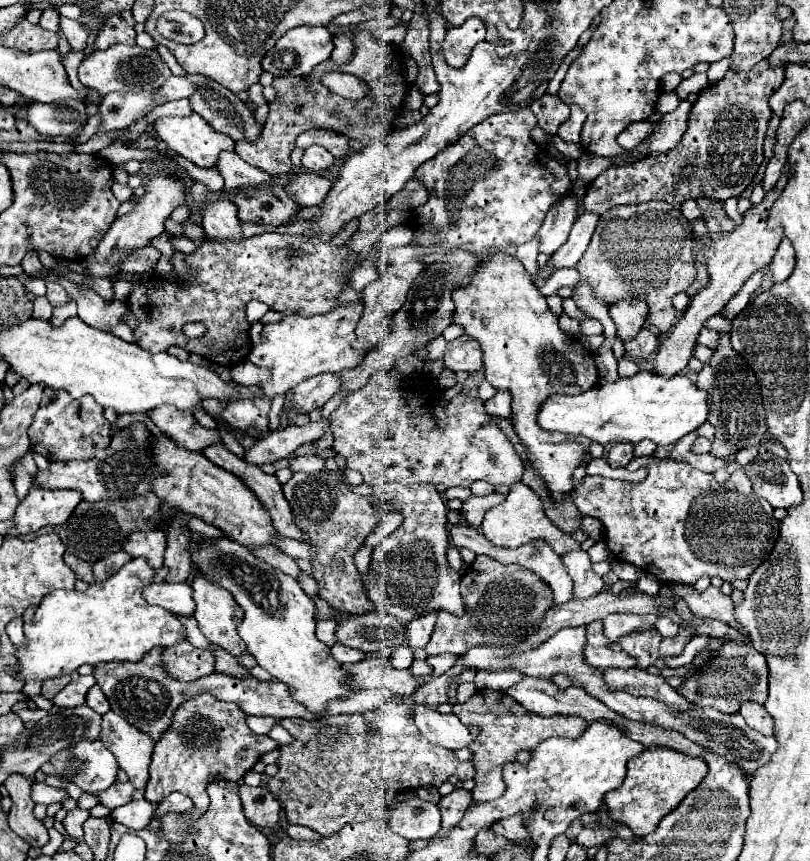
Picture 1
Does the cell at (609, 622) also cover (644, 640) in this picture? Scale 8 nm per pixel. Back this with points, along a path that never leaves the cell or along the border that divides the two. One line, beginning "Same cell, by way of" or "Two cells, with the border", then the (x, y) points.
Two cells, with the border (618, 644), (620, 637), (623, 637), (625, 634), (633, 633), (637, 630), (648, 630), (654, 628)

